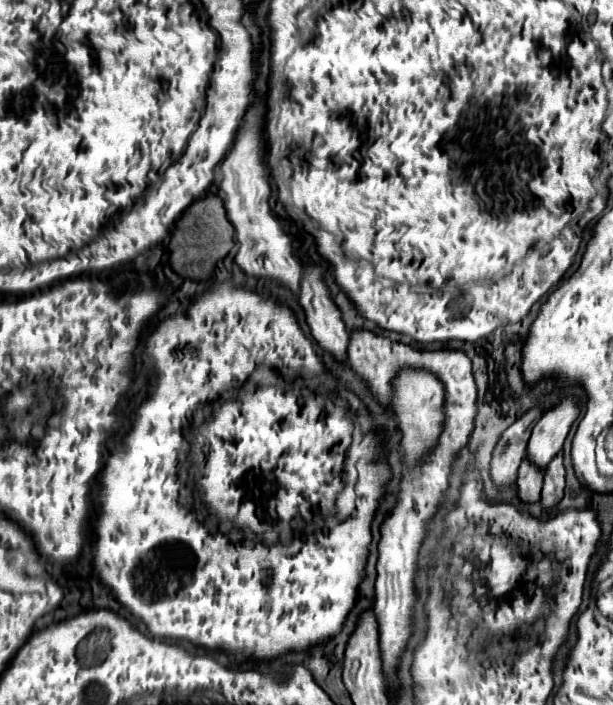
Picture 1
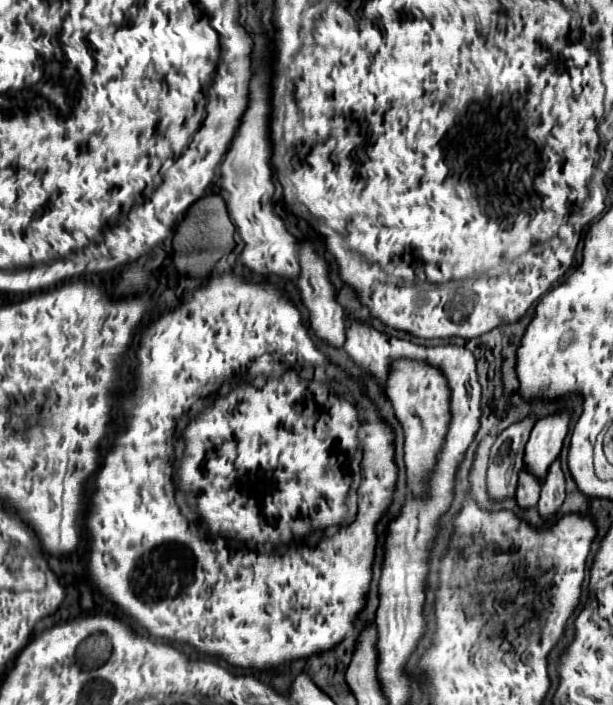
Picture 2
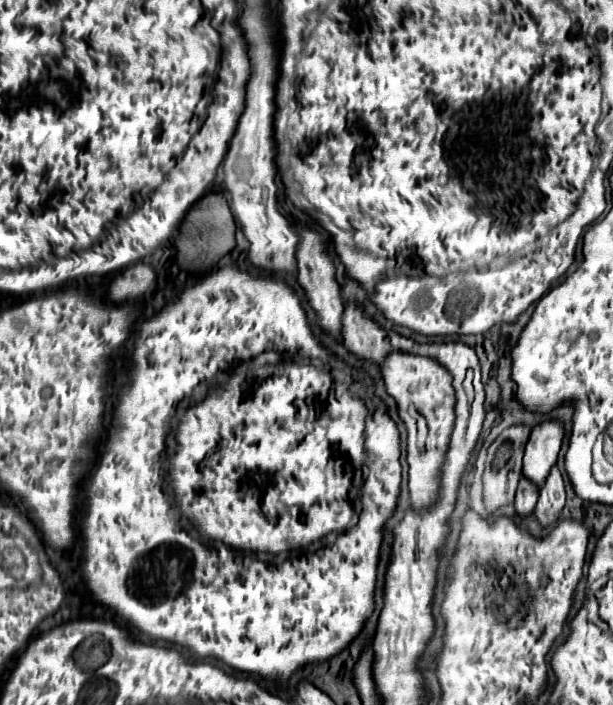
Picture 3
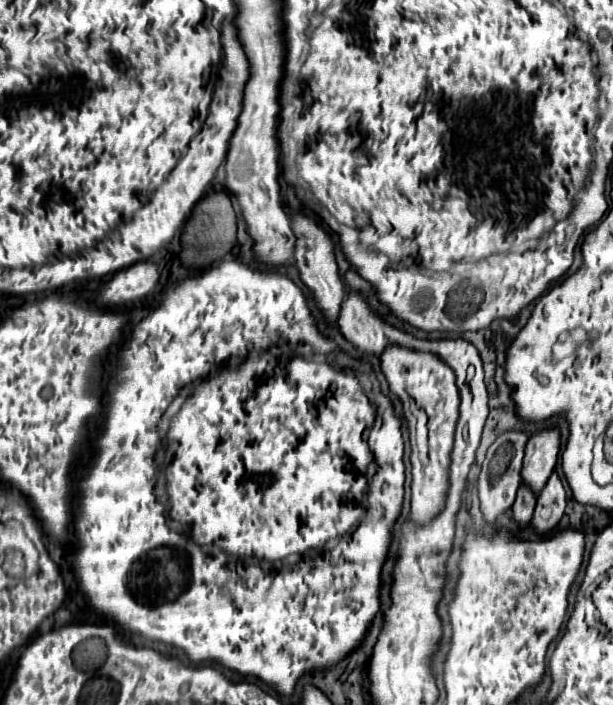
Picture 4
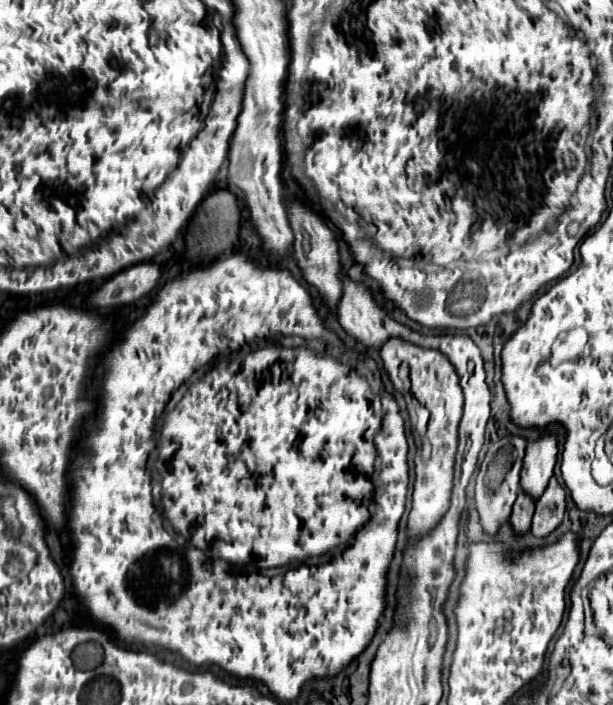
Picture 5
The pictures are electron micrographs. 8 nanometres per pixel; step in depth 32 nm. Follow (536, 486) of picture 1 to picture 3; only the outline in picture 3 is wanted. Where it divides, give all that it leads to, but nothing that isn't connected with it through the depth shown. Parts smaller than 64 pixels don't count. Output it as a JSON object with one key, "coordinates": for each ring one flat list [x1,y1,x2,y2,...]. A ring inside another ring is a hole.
{"coordinates":[[522,478,518,492,516,492,516,502,514,502,516,514,522,518,530,516,534,512,536,500,538,500,538,488,534,484,530,484,526,478]]}

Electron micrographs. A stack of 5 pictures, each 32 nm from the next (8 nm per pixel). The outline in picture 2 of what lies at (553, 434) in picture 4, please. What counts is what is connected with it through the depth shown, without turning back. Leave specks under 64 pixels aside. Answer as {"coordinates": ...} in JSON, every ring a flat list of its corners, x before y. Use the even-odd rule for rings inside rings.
{"coordinates":[[556,414,542,418,534,424,530,440,524,450,524,466,534,478,546,476,550,464,558,458,562,442,568,432,568,414]]}

